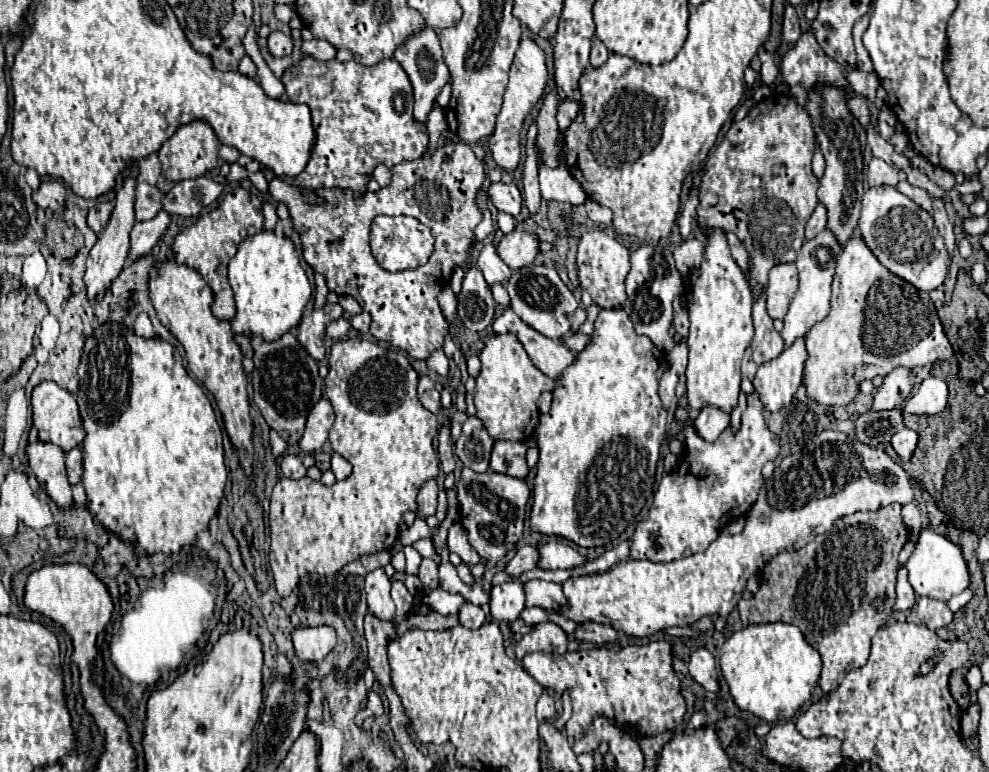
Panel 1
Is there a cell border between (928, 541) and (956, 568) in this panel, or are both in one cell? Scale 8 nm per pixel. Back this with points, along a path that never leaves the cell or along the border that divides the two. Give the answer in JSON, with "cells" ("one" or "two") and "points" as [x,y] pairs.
{"cells":"one","points":[[945,552]]}

